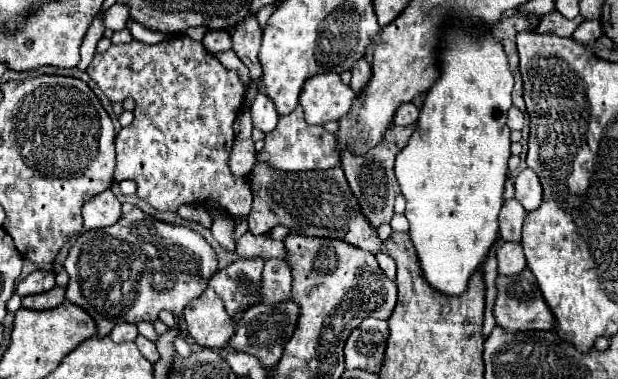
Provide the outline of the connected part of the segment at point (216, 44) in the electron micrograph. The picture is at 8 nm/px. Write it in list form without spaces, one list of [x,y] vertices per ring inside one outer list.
[[[210,30],[202,44],[212,52],[212,54],[218,54],[218,52],[224,52],[224,50],[232,50],[230,48],[230,32],[228,30]]]

